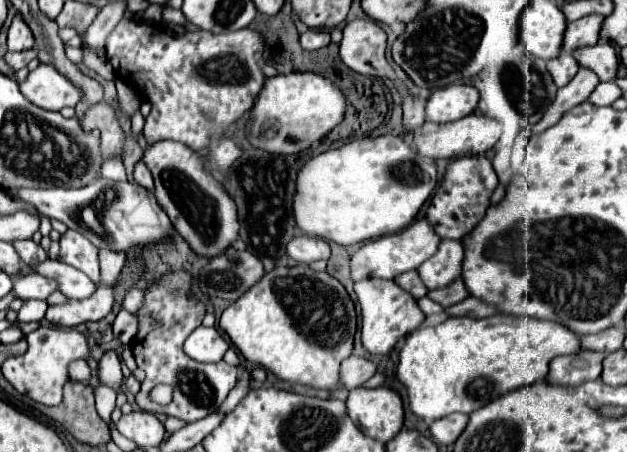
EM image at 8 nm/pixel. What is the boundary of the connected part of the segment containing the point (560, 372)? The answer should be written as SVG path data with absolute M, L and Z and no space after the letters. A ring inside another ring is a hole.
M583 349L579 355L565 355L555 357L551 361L551 369L545 377L551 385L565 385L565 387L577 387L585 381L593 381L601 375L601 361L603 353L593 353Z

